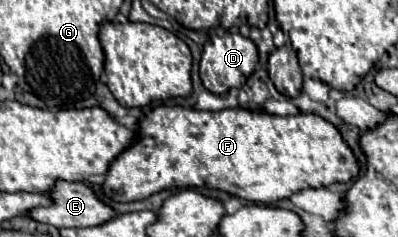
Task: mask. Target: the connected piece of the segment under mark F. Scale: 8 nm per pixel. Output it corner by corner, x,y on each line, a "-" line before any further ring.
160,105
140,119
138,141
110,165
104,189
114,201
128,203
164,189
210,187
270,205
310,187
350,183
358,175
360,161
342,133
320,115
276,117
248,107
212,113

